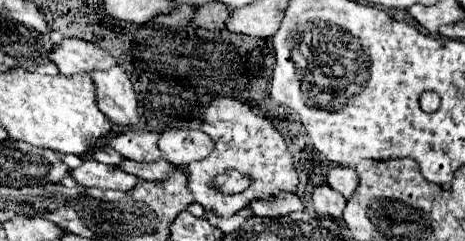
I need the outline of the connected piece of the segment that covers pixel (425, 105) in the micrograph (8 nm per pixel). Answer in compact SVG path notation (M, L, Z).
M427 91L420 96L419 103L422 110L432 113L439 108L440 98L435 92Z

